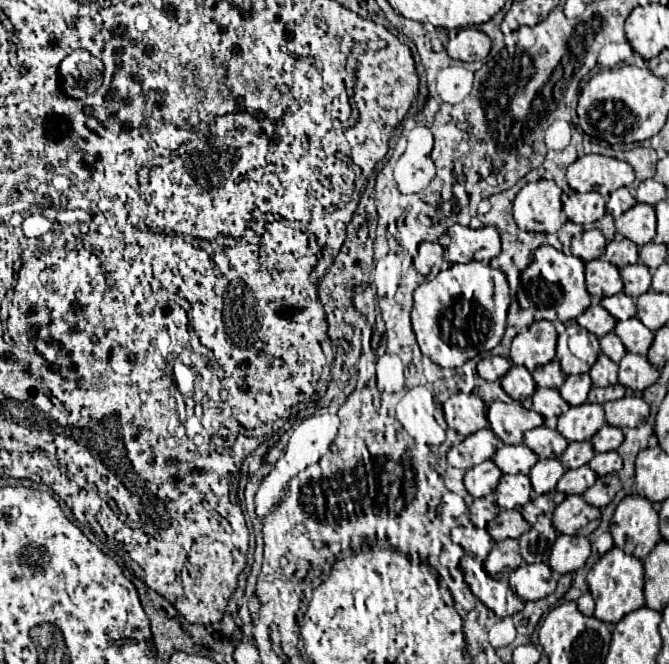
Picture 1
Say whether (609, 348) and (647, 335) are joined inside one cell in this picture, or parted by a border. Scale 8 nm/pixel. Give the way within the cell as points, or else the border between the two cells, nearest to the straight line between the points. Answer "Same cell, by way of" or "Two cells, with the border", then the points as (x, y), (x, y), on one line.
Two cells, with the border (614, 331), (615, 334), (619, 336), (619, 338), (621, 339), (621, 342), (623, 342), (623, 344), (625, 345), (627, 352)

